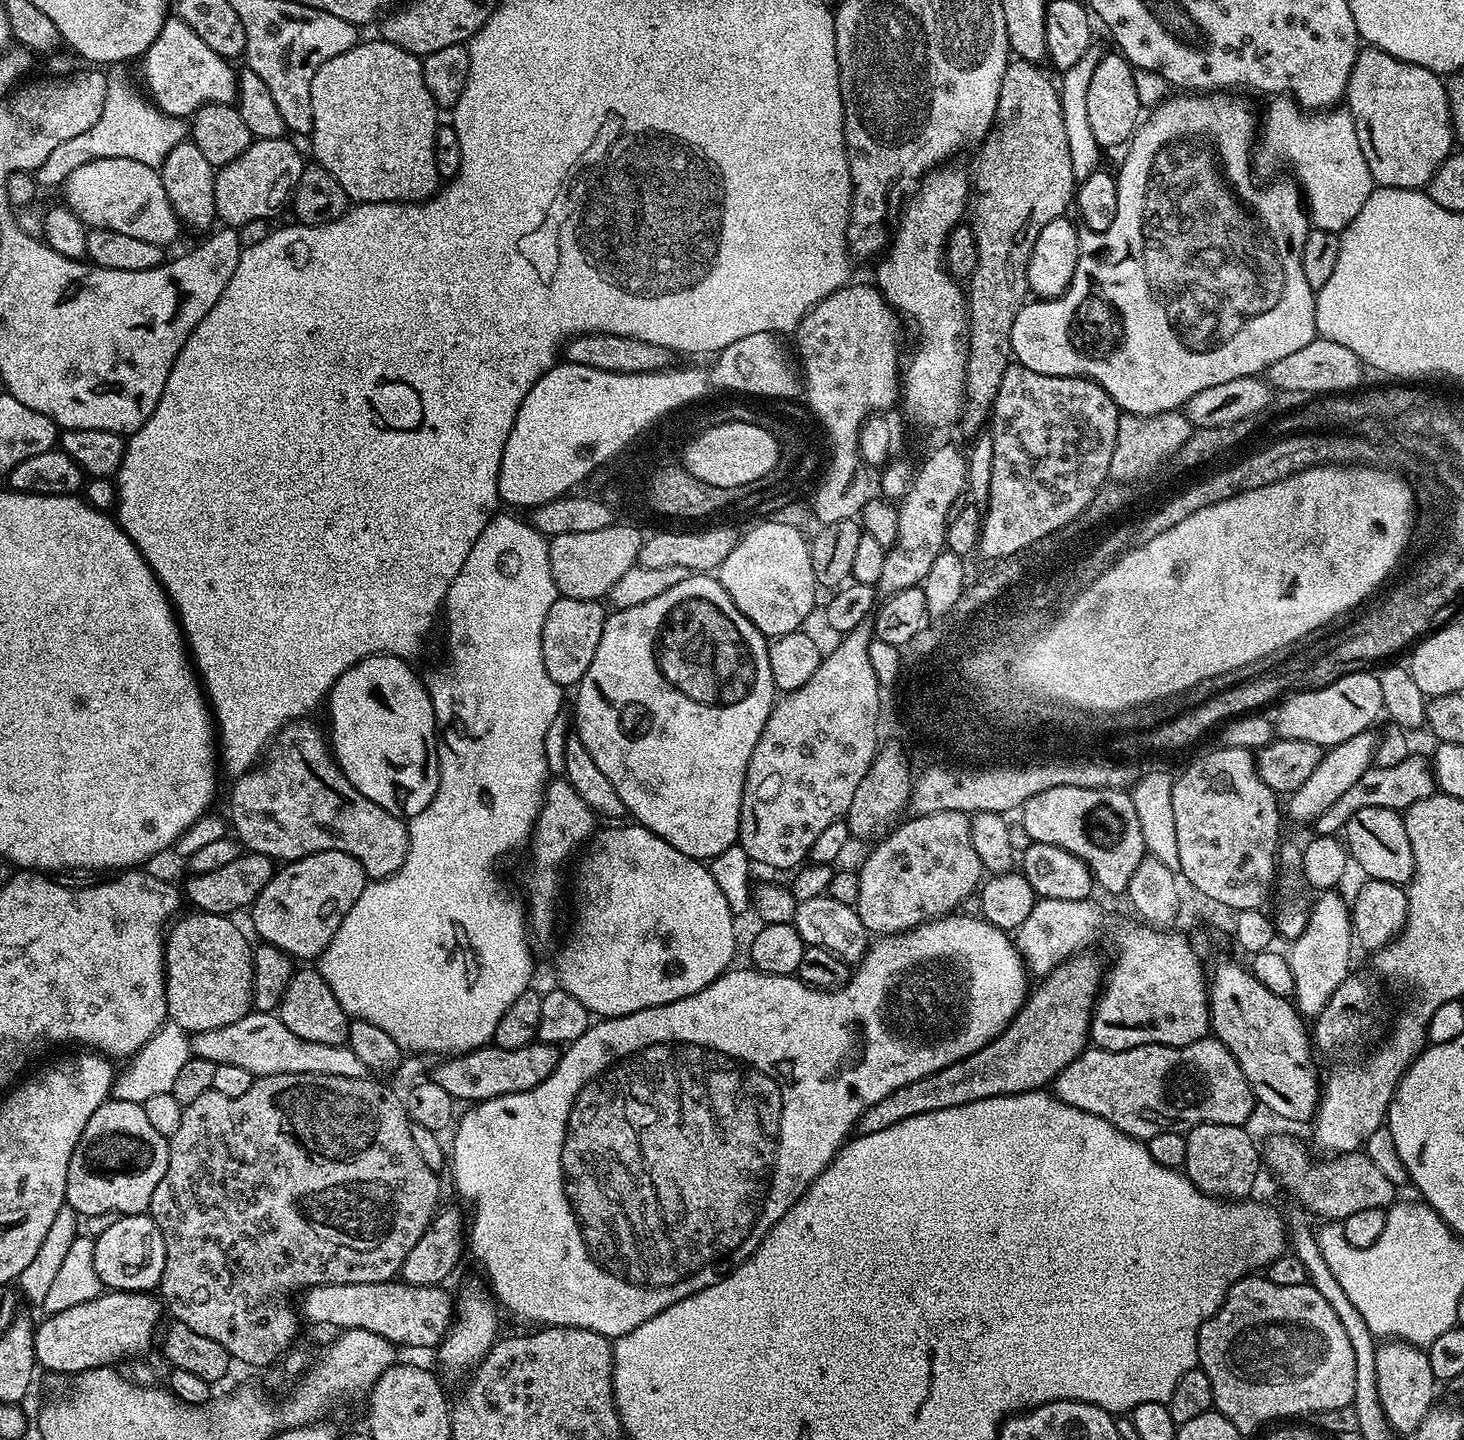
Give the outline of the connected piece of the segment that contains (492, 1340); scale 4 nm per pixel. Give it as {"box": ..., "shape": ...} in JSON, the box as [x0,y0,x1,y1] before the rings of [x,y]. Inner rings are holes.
{"box":[438,1279,498,1381],"shape":[[[483,1279],[480,1280],[468,1280],[461,1286],[460,1297],[457,1295],[454,1300],[452,1325],[438,1345],[438,1353],[440,1352],[438,1372],[445,1381],[460,1379],[463,1381],[477,1364],[483,1362],[485,1354],[492,1349],[498,1339],[496,1333],[498,1308],[489,1285]]]}

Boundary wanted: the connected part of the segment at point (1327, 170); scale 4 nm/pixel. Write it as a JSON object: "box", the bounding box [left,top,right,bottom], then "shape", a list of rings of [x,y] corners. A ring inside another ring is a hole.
{"box":[1253,94,1376,234],"shape":[[[1283,94],[1273,95],[1271,100],[1262,114],[1258,143],[1253,151],[1255,173],[1270,178],[1288,162],[1303,192],[1311,225],[1337,234],[1342,232],[1358,216],[1376,187],[1352,116],[1344,108],[1307,113],[1292,97]]]}

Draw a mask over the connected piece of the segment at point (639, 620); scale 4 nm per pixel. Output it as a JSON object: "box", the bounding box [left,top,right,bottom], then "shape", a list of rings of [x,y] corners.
{"box":[574,574,778,861],"shape":[[[690,574],[682,582],[678,582],[678,586],[670,586],[670,590],[658,594],[658,598],[650,598],[650,602],[642,602],[642,606],[630,606],[613,613],[613,616],[611,613],[604,621],[602,639],[598,641],[598,650],[594,650],[594,662],[590,662],[590,670],[586,670],[586,674],[574,688],[574,734],[580,739],[582,746],[586,746],[590,758],[594,758],[598,770],[606,774],[606,779],[610,781],[610,786],[614,786],[618,798],[622,798],[625,813],[635,823],[658,834],[658,838],[670,842],[674,850],[682,850],[682,854],[693,856],[695,860],[711,861],[739,841],[746,766],[750,766],[750,754],[754,754],[754,746],[766,726],[766,718],[770,718],[772,705],[778,699],[778,690],[770,674],[769,641],[748,621],[746,614],[742,614],[742,610],[734,606],[730,594],[726,594],[719,579],[708,574]]]}

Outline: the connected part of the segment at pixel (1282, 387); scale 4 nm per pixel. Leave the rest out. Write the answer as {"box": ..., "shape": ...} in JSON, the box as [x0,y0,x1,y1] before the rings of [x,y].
{"box":[1266,338,1366,394],"shape":[[[1317,338],[1306,342],[1306,346],[1302,346],[1302,350],[1295,354],[1278,358],[1278,362],[1266,369],[1266,379],[1277,393],[1348,394],[1363,385],[1360,383],[1364,380],[1364,372],[1366,373],[1366,365],[1358,358],[1358,354],[1354,354],[1354,350],[1349,350],[1338,342]]]}

